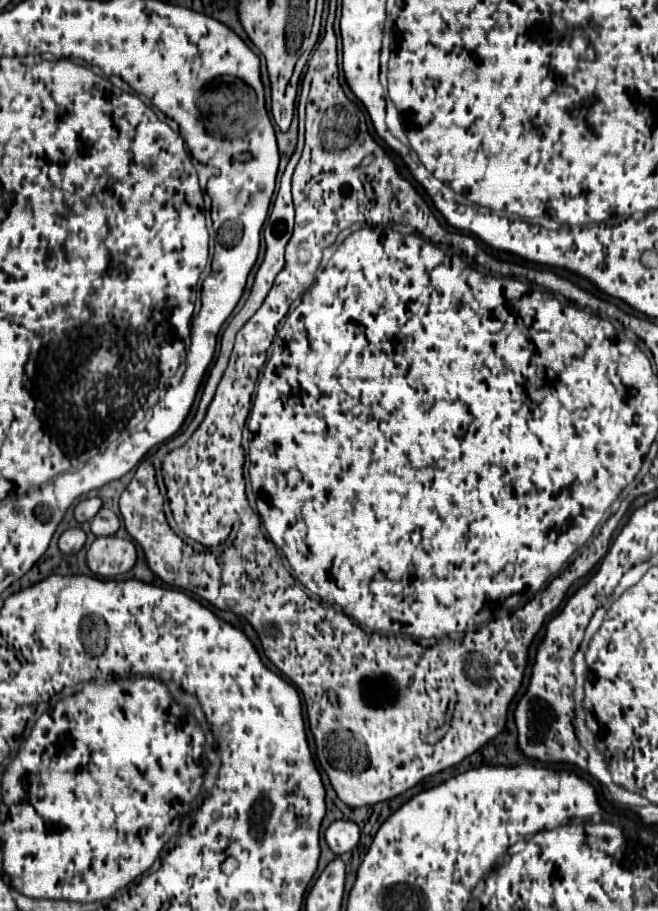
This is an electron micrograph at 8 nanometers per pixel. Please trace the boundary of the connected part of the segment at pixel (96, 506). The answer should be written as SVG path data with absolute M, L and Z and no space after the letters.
M90 497L90 499L82 499L76 509L74 509L74 519L78 523L84 523L84 521L90 521L102 507L102 501L98 497Z

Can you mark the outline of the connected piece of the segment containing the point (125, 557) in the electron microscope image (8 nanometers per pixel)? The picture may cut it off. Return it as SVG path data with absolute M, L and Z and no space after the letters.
M98 537L86 553L88 569L104 579L130 571L136 563L136 547L128 539Z

